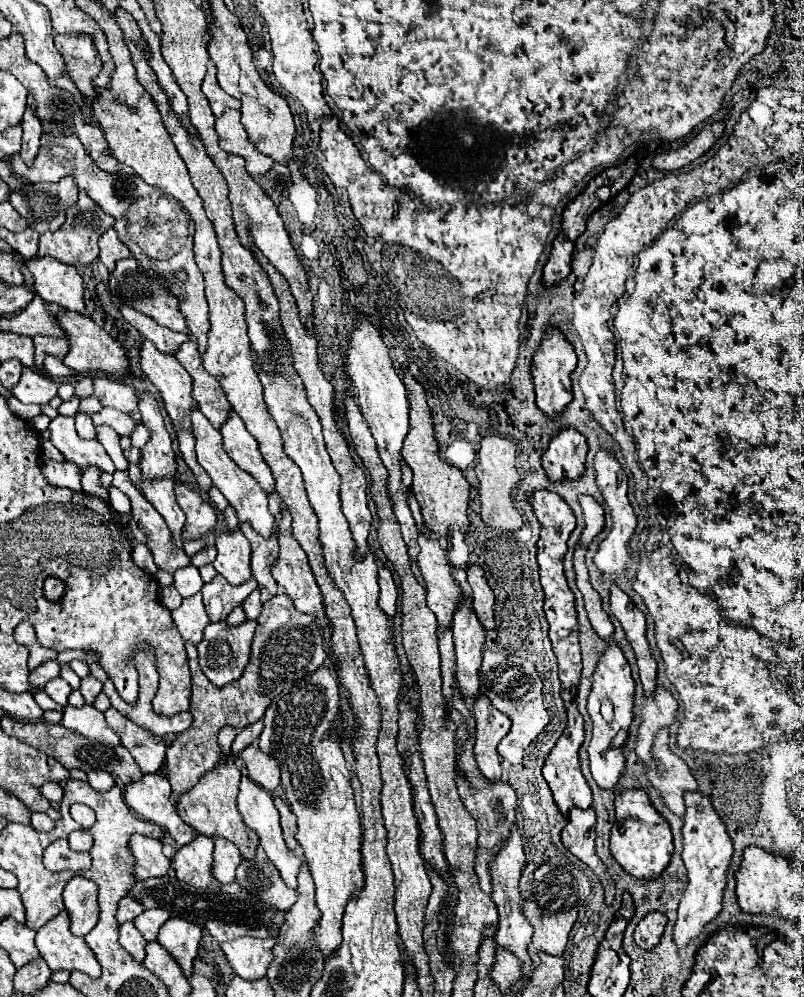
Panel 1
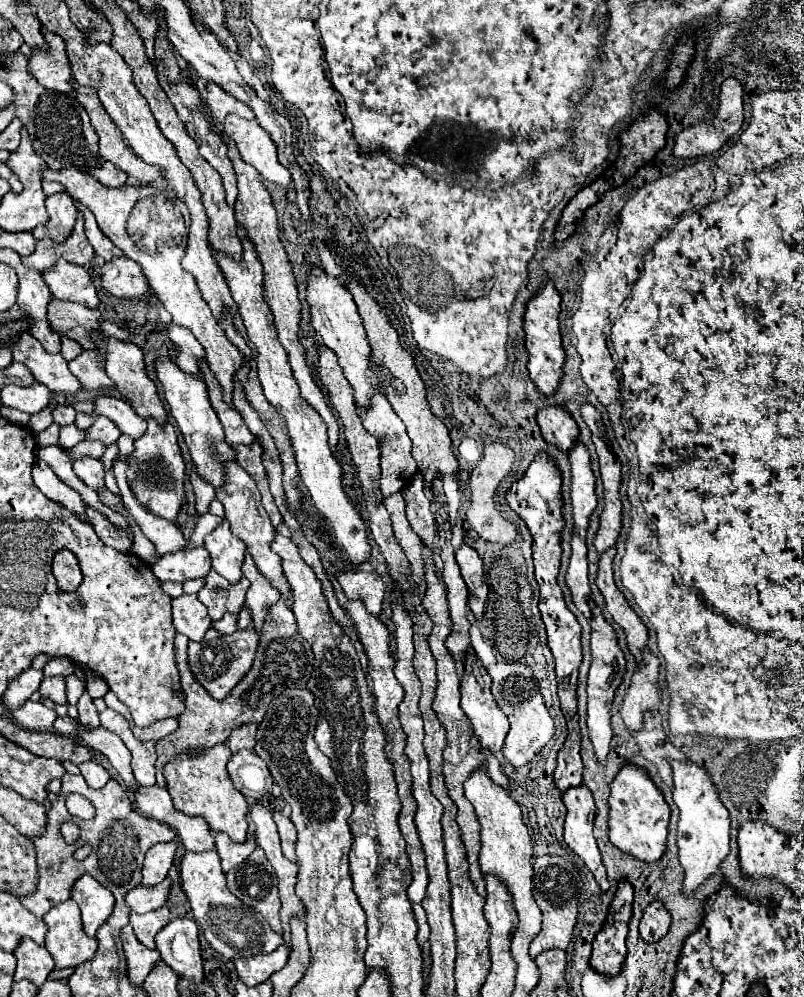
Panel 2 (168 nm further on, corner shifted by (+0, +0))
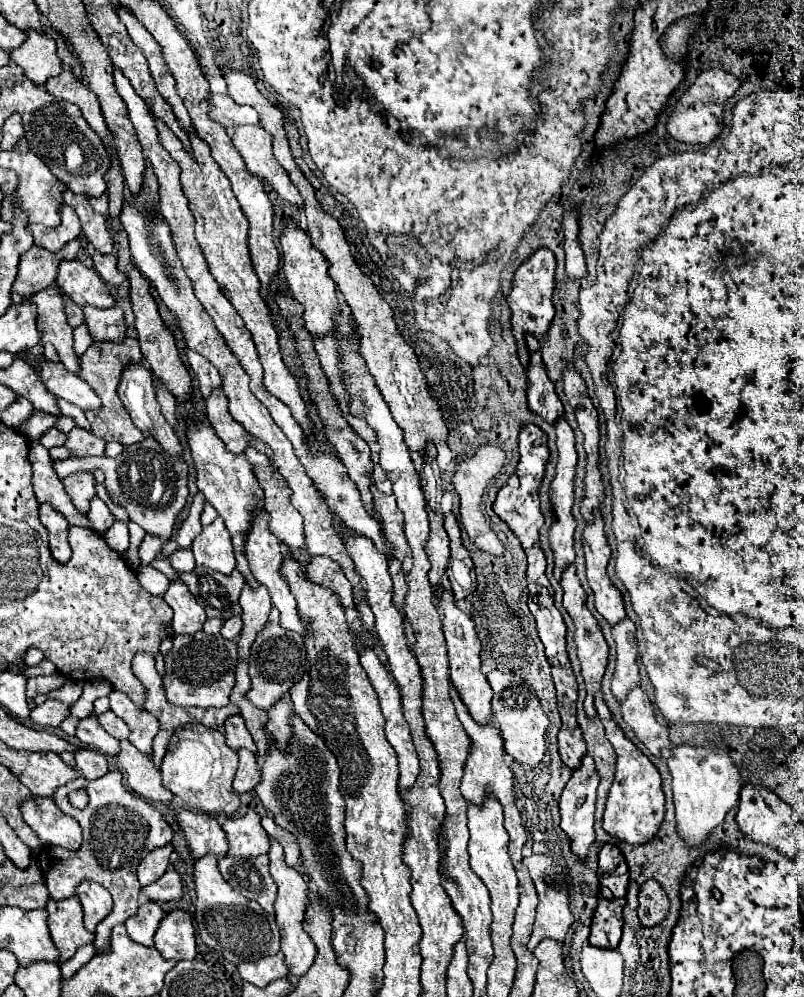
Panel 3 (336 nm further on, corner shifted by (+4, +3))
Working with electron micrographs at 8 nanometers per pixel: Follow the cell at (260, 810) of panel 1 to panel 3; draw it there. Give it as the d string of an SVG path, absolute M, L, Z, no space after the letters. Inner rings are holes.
M270 839L270 875L278 885L278 897L276 897L276 923L280 927L280 935L282 935L282 953L286 957L286 965L290 967L290 973L294 977L300 977L308 971L308 967L312 965L314 957L316 957L316 947L312 943L312 939L306 935L302 921L304 921L304 911L306 911L306 895L308 895L308 883L304 881L304 877L294 869L288 867L284 857L282 857L282 847L276 839Z

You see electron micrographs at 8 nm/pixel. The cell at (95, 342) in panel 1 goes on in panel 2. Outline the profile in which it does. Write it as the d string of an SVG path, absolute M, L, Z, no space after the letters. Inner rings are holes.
M104 336L104 342L98 342L96 350L106 356L106 372L114 380L120 394L130 402L134 412L144 420L154 418L158 424L166 424L168 416L166 416L166 410L164 410L164 406L162 406L162 402L156 394L154 382L146 374L146 364L144 364L144 358L142 358L142 350L134 344L130 344L130 342L120 342L120 340L108 338L108 336Z

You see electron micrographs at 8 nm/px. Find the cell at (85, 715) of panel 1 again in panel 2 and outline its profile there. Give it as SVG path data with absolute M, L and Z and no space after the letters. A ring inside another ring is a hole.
M78 724L78 726L80 726L80 734L78 734L78 736L80 736L90 748L102 752L102 754L110 760L110 764L118 770L118 774L122 776L122 780L126 782L126 786L136 792L136 790L138 790L138 782L136 782L136 778L134 778L134 774L132 774L132 768L130 768L132 754L130 754L130 750L124 746L124 742L120 740L120 736L108 732L106 728L94 728L94 730L90 730L90 732L84 732L82 724Z

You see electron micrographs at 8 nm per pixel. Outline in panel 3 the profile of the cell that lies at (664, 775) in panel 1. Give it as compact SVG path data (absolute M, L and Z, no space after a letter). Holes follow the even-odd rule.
M640 687L632 689L628 699L624 701L622 717L634 731L634 735L650 749L652 755L660 757L660 751L664 747L672 747L672 741L668 739L668 729L656 721L652 703Z

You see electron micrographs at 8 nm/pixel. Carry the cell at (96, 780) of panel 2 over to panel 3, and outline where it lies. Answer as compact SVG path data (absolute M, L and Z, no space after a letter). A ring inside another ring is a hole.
M80 749L80 751L76 751L76 769L82 777L86 777L88 781L94 781L108 773L108 763L102 753L96 753L90 749Z

